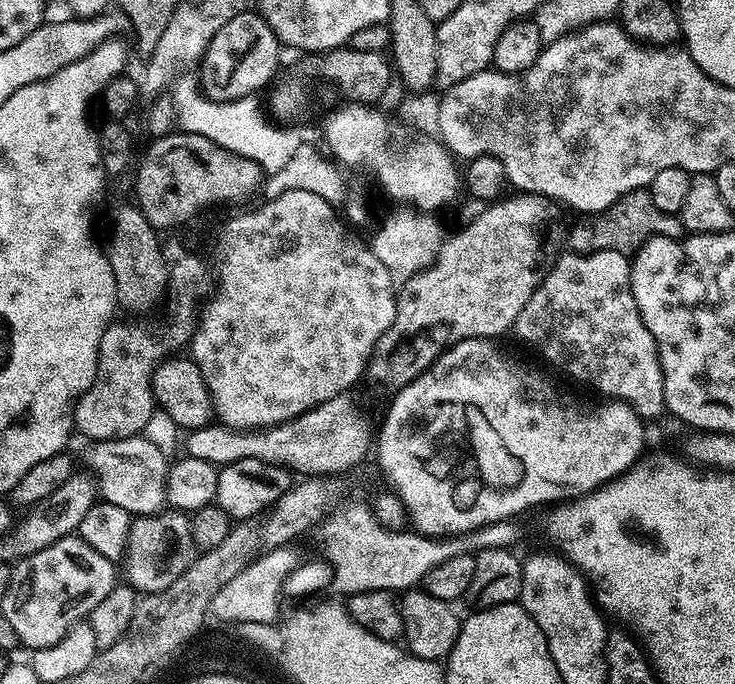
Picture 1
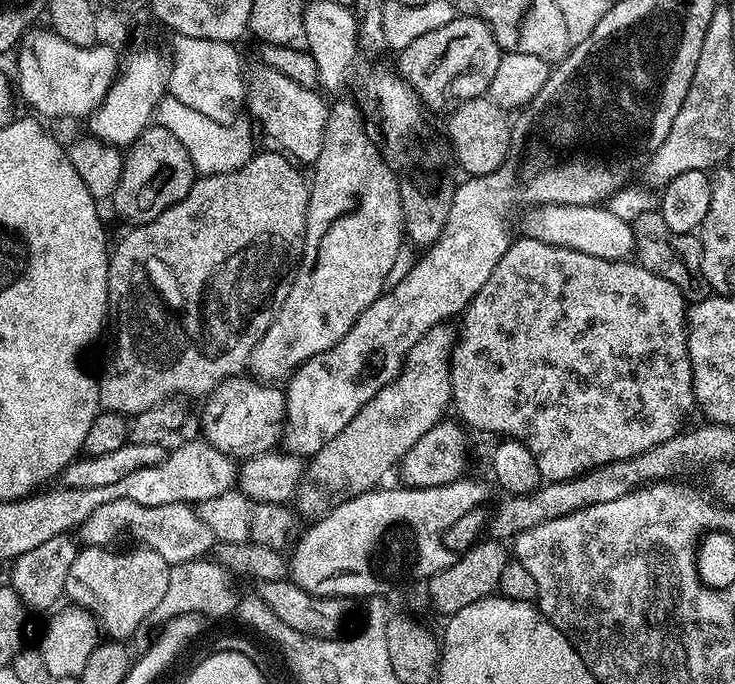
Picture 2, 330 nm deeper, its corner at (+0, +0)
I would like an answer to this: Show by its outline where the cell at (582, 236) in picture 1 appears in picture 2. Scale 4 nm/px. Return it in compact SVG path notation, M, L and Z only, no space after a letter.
M658 210L638 214L638 218L631 221L631 225L636 238L636 256L643 268L674 282L674 286L678 286L683 292L685 301L704 300L710 295L708 283L702 274L702 246L699 235L690 232L674 234L670 226L666 226Z

